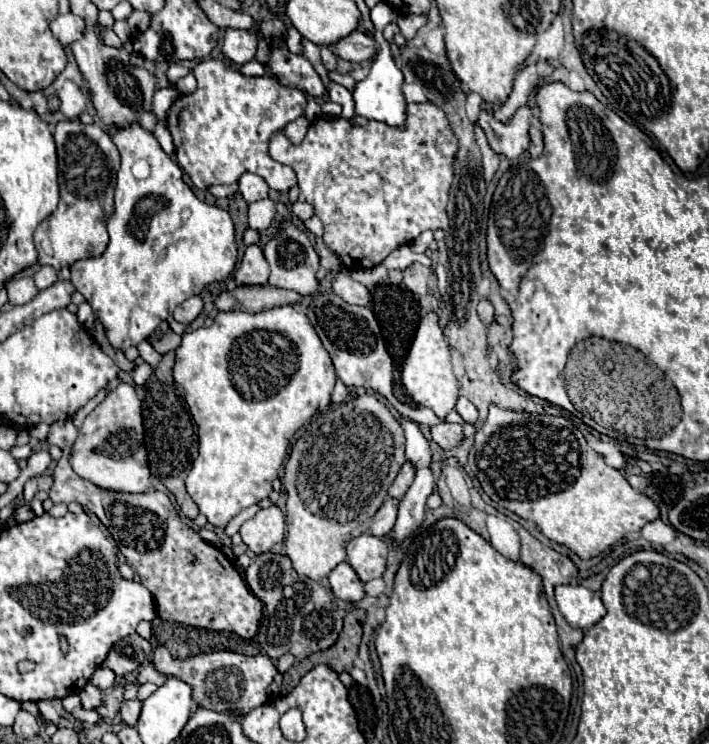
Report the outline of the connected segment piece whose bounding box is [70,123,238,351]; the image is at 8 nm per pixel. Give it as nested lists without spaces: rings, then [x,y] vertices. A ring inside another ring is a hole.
[[[138,123],[110,133],[114,145],[120,151],[122,167],[116,185],[116,211],[108,219],[108,247],[102,255],[76,261],[72,271],[72,283],[86,301],[94,307],[98,321],[104,325],[108,341],[116,349],[128,349],[148,339],[150,333],[172,315],[174,307],[188,297],[198,295],[208,283],[224,281],[236,267],[236,243],[234,225],[228,211],[200,201],[182,179],[182,169],[166,155],[152,133]]]

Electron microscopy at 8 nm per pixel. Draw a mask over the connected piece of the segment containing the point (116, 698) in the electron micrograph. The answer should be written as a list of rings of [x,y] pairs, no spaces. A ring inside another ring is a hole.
[[[114,687],[110,689],[106,695],[104,695],[104,701],[102,701],[102,707],[98,707],[96,711],[104,717],[104,719],[114,719],[124,703],[124,687]]]

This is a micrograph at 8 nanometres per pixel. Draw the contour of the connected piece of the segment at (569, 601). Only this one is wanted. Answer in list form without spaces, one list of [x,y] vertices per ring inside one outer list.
[[[562,585],[556,587],[556,603],[564,619],[582,631],[596,625],[604,615],[606,607],[600,593],[590,591],[582,585]]]

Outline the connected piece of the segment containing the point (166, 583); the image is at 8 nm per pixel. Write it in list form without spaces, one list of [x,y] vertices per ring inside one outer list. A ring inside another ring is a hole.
[[[72,419],[50,423],[46,443],[64,449],[64,455],[54,469],[54,485],[50,489],[52,503],[68,505],[76,501],[108,527],[118,549],[128,559],[130,567],[140,575],[140,583],[154,595],[160,619],[210,631],[230,631],[242,639],[252,639],[262,617],[262,603],[248,589],[242,573],[234,569],[220,549],[200,539],[198,531],[180,519],[166,493],[114,493],[94,487],[90,481],[78,477],[68,463],[68,453],[76,435],[78,431]]]

